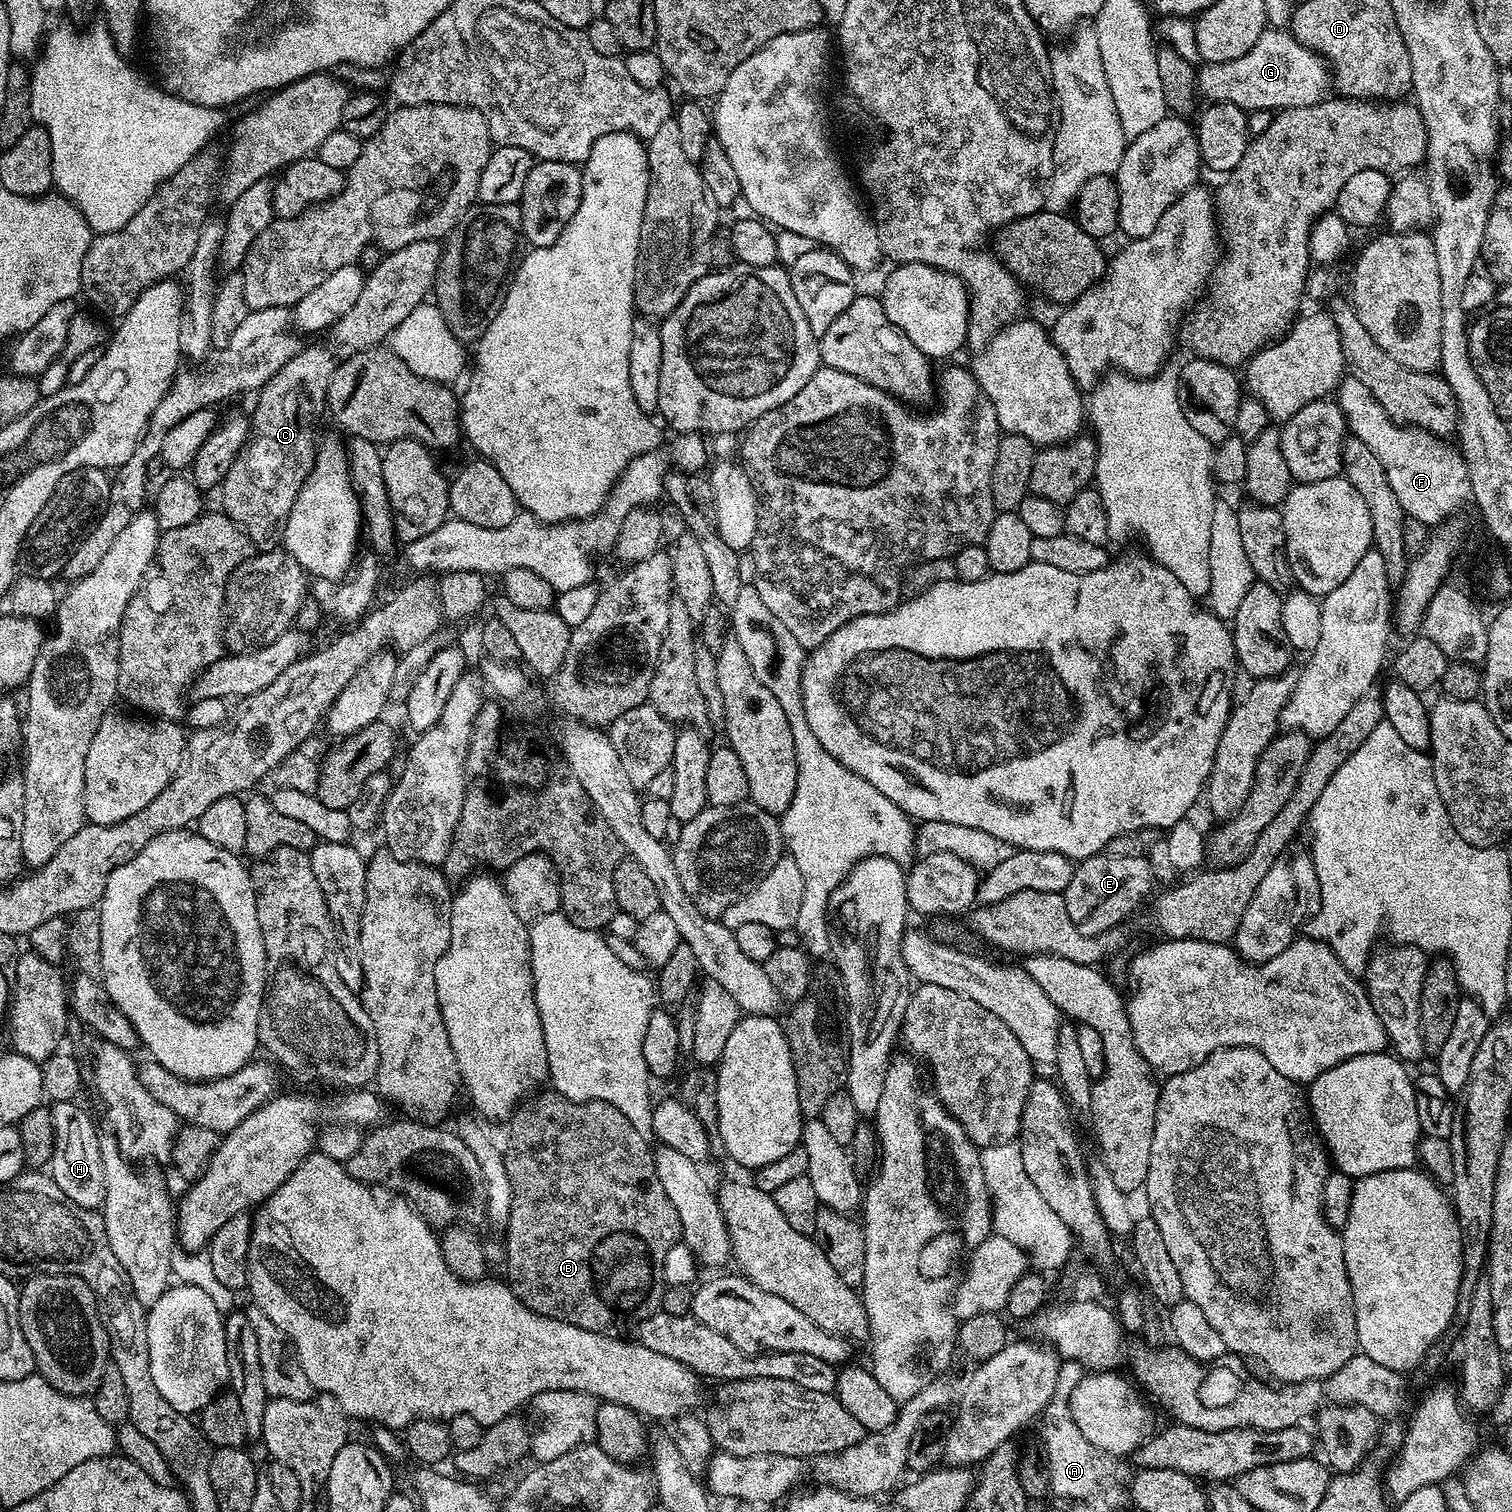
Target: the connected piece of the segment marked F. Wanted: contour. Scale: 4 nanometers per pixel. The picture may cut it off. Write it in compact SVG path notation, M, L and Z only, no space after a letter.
M1345 378L1341 380L1340 387L1336 389L1334 393L1334 399L1337 404L1340 405L1340 409L1342 410L1344 417L1348 422L1348 431L1351 433L1355 439L1361 440L1362 442L1366 442L1366 446L1370 446L1370 450L1374 450L1374 454L1378 458L1378 462L1382 462L1382 470L1386 470L1386 478L1390 482L1390 486L1394 490L1394 495L1398 498L1398 502L1402 502L1402 510L1404 511L1405 516L1413 519L1420 520L1423 524L1427 524L1429 526L1439 525L1441 522L1439 520L1444 520L1447 516L1452 516L1456 511L1459 510L1460 507L1463 506L1464 503L1469 503L1472 500L1472 483L1470 482L1470 478L1468 477L1468 467L1466 466L1466 462L1464 461L1464 457L1460 455L1459 451L1455 447L1452 448L1450 445L1446 444L1441 437L1431 434L1431 432L1424 431L1421 428L1409 426L1407 424L1397 424L1395 421L1388 416L1386 410L1379 405L1379 402L1376 401L1366 388L1362 384L1362 382L1353 379L1353 378Z

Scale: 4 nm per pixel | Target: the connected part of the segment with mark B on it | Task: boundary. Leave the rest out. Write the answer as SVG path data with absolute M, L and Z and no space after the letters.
M555 1090L544 1091L537 1091L527 1097L512 1113L506 1124L508 1141L502 1144L506 1174L510 1174L510 1186L512 1187L510 1214L506 1221L508 1233L502 1236L503 1263L506 1267L508 1266L506 1283L526 1307L534 1310L534 1314L570 1322L570 1326L578 1326L582 1330L612 1334L620 1330L616 1328L622 1327L623 1324L633 1323L632 1325L635 1325L637 1322L645 1320L661 1307L666 1287L664 1259L668 1251L681 1239L678 1212L674 1208L673 1202L670 1202L665 1191L662 1190L662 1183L658 1180L658 1174L655 1173L654 1152L651 1147L648 1149L649 1137L641 1129L636 1128L634 1122L630 1122L630 1118L626 1118L626 1114L622 1114L622 1110L618 1110L618 1106L610 1106L610 1102L601 1100L587 1100L576 1104Z

